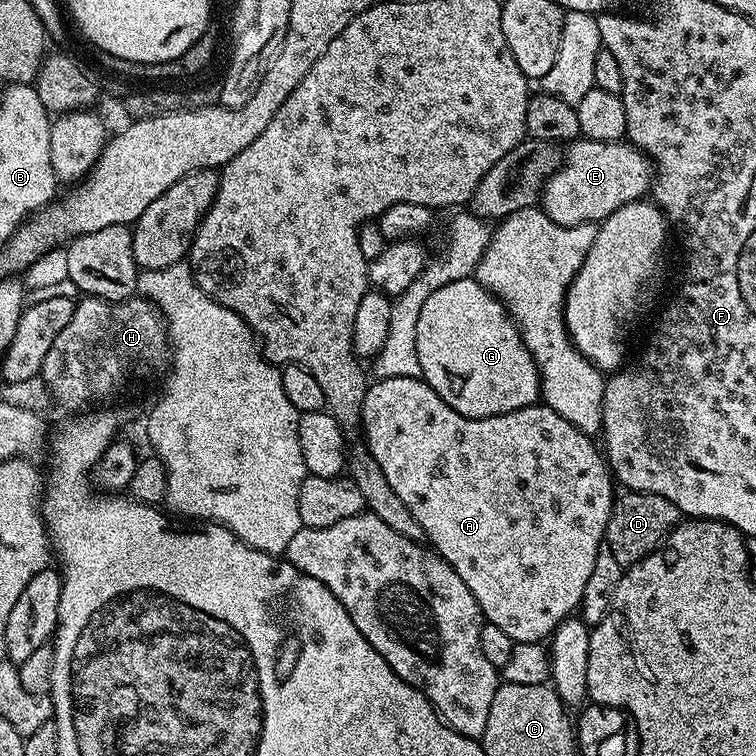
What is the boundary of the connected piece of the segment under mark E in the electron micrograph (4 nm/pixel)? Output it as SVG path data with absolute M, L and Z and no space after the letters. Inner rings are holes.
M583 138L575 139L563 149L559 170L544 184L542 211L556 224L562 226L596 224L614 214L614 210L635 200L645 199L649 195L653 179L652 161L640 149L632 147L631 143L615 140L603 144Z

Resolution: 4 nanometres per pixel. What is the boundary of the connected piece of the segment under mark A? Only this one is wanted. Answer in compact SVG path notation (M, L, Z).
M420 376L386 378L369 383L362 413L363 432L368 453L372 455L374 462L378 462L378 466L382 466L386 482L390 482L394 494L398 494L398 498L406 502L406 510L410 510L410 514L418 518L418 526L422 526L427 543L431 545L436 555L441 556L456 571L458 578L462 578L466 586L470 586L470 594L474 594L487 623L499 626L518 644L544 642L551 637L553 630L563 620L569 619L579 609L580 599L586 590L586 582L590 579L590 573L594 571L594 558L598 558L604 544L606 522L610 522L614 499L614 491L612 492L614 475L605 453L601 451L593 437L582 434L582 430L570 426L566 418L554 414L554 410L550 410L543 402L531 404L522 410L514 410L510 414L498 414L481 420L466 418L458 414L458 410L446 406L446 402L442 402L442 398L438 398L436 391Z

